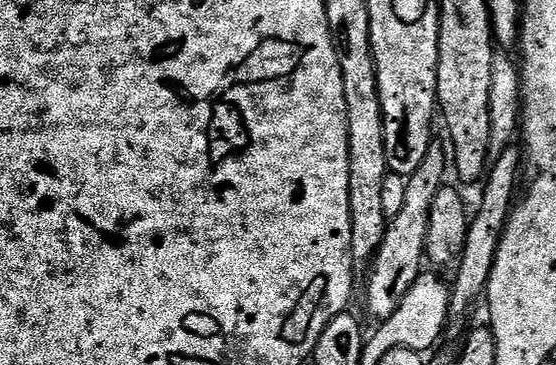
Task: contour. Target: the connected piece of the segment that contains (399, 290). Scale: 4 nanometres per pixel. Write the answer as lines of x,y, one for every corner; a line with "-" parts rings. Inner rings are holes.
435,139
428,147
428,154
423,164
407,176
407,195
404,196
404,206
396,218
389,222
384,241
376,255
371,260
366,289
366,303
369,311
377,320
391,316
399,307
408,289
421,274
421,263
424,263
427,237
428,213
431,211
432,200
445,184
444,175
448,171
448,151
441,140

